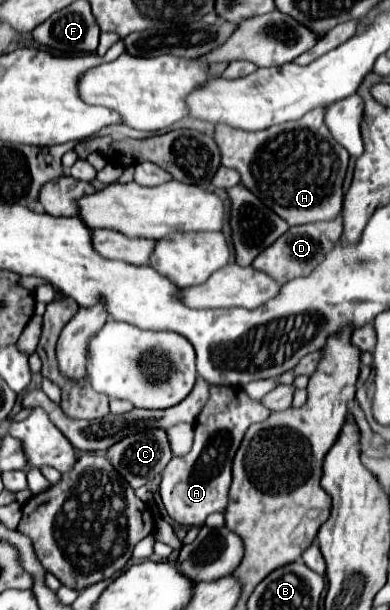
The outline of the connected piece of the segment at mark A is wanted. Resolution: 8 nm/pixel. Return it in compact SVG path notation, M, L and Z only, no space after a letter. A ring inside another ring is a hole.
M212 386L210 400L194 422L194 446L186 456L174 456L162 472L160 494L164 508L172 520L182 526L202 526L212 512L224 512L228 504L228 488L232 480L232 458L248 430L248 426L270 416L258 400L248 398L242 388Z

